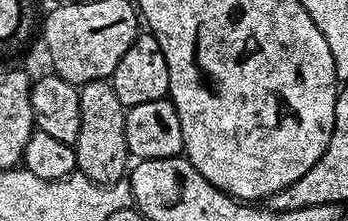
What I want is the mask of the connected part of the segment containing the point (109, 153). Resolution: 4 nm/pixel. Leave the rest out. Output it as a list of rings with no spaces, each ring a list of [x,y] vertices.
[[[98,79],[79,87],[81,105],[81,133],[73,145],[78,174],[89,177],[89,181],[104,185],[118,184],[118,179],[128,174],[129,156],[125,145],[125,117],[127,112],[117,101],[110,82]]]

